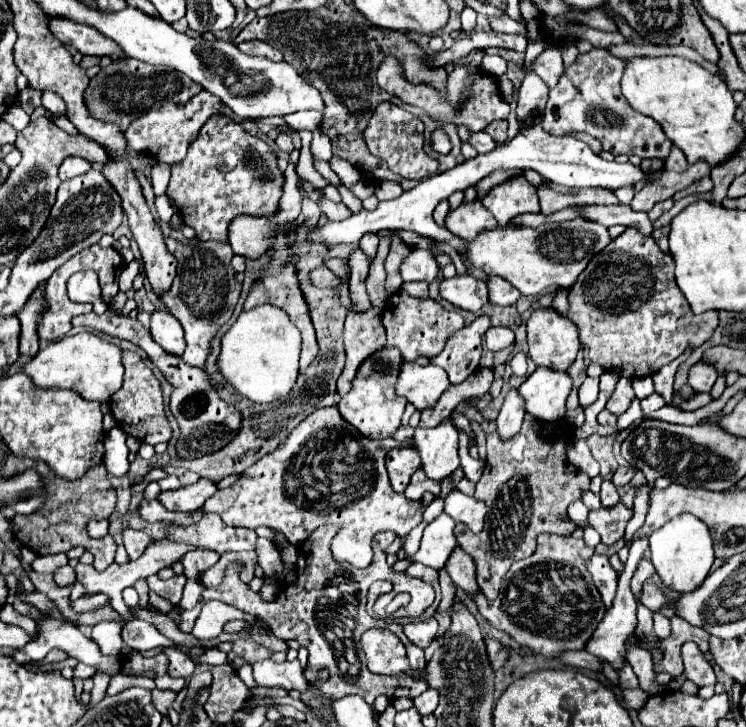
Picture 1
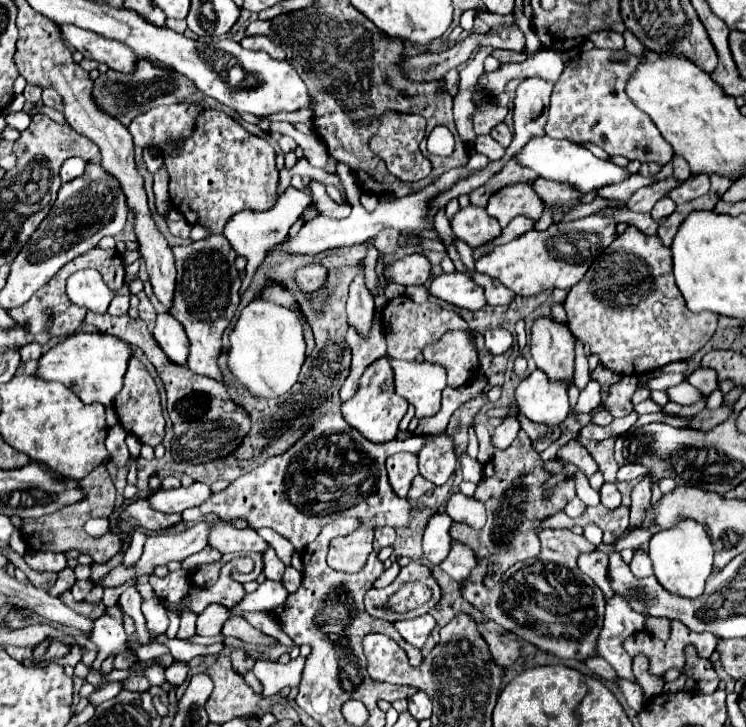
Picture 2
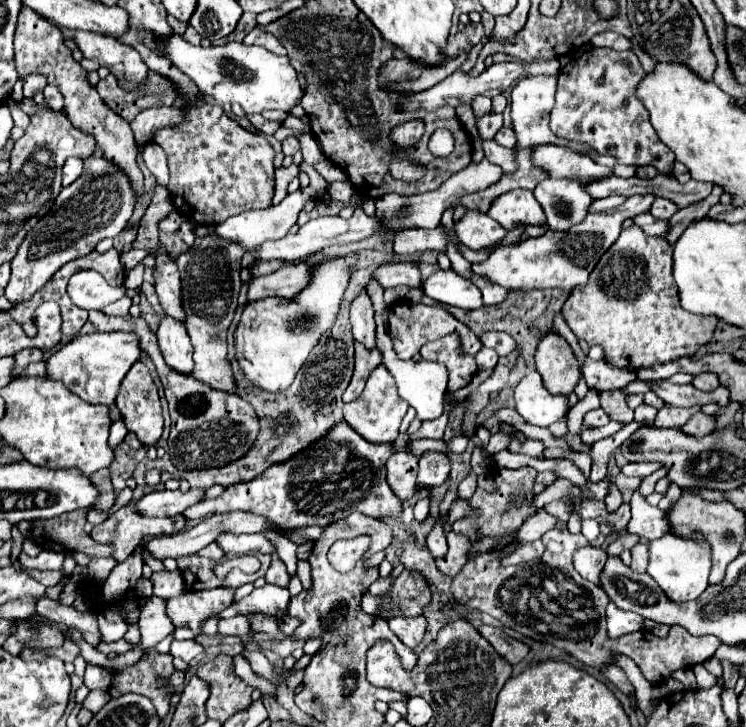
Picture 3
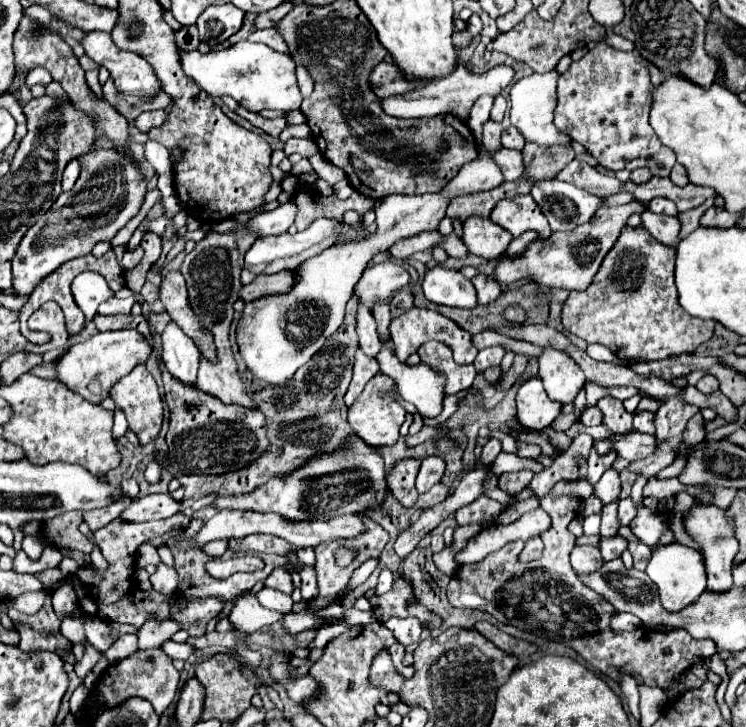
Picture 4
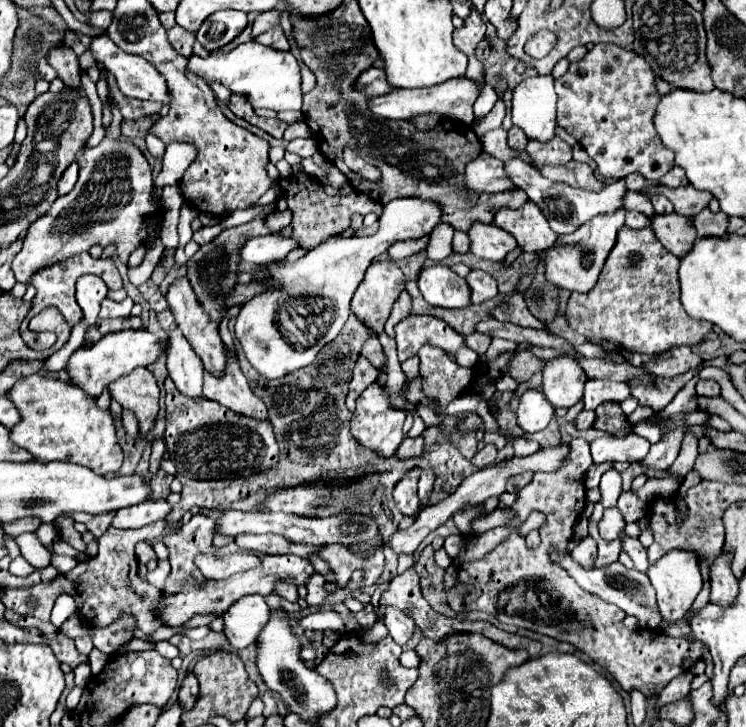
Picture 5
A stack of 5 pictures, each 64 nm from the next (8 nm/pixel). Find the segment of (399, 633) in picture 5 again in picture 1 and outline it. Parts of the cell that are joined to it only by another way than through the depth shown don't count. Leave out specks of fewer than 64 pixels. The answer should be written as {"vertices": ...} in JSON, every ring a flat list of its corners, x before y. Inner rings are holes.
{"vertices":[[426,618,426,620,416,620,416,622,410,622,410,624,402,624,404,628,404,634,408,636,408,640,420,648,426,648,430,646,430,642,434,640,436,636,436,630,438,630,438,622,436,618]]}

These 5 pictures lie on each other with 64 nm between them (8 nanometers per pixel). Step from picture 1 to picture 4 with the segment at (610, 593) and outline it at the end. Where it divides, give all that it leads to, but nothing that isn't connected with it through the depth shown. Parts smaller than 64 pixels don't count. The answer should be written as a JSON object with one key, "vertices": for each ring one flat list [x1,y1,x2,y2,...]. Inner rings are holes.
{"vertices":[[584,544,584,546,576,546,576,548,572,550,570,562,572,562,572,568,578,570,578,572,592,572,592,570,600,568,602,556,600,556,598,546]]}

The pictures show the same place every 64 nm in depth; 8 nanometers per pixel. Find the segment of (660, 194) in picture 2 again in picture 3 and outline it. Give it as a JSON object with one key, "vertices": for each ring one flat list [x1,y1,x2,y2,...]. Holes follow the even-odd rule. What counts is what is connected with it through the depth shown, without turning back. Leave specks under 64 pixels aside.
{"vertices":[[630,196,626,202,608,212,588,214,588,220,572,226,568,232,552,232,538,238,528,238,516,246,496,248,486,262,472,264,474,274,484,274,492,282,504,286,506,290,544,290,544,288,562,288,572,290,588,282,590,272,602,258,602,254,618,240,622,232,622,222,638,214,648,212,652,206,652,196]]}

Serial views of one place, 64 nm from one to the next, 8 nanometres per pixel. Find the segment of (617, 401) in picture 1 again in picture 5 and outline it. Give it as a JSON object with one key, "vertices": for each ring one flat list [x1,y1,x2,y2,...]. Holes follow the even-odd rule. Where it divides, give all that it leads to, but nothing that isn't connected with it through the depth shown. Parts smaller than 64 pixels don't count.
{"vertices":[[604,402,596,408,596,420,592,424,596,430,604,430,616,436,624,436,630,428,626,414,620,410,618,402]]}

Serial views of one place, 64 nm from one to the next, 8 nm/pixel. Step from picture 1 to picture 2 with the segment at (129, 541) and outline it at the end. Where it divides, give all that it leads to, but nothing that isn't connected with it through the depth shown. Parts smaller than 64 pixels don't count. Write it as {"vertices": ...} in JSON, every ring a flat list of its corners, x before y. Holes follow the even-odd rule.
{"vertices":[[134,532,134,536,132,536,132,542,130,542,130,548,128,548,128,552,124,554,124,566,128,568,128,566,132,566,132,564,136,564,138,560,140,560,140,556,142,556,144,546,144,534,140,534,140,532]]}

